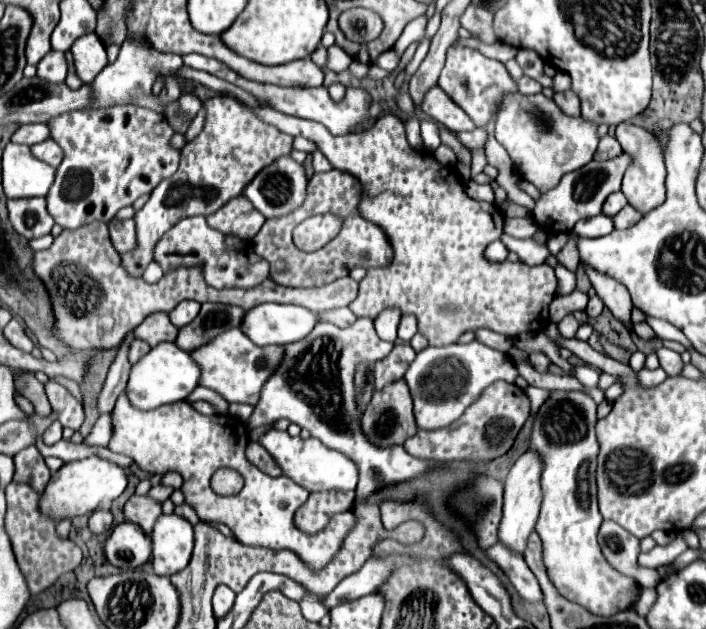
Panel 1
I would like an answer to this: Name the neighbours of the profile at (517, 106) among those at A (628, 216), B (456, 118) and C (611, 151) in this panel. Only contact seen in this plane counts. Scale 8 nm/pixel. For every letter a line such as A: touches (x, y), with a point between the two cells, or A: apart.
A: apart
B: apart
C: touches (597, 148)

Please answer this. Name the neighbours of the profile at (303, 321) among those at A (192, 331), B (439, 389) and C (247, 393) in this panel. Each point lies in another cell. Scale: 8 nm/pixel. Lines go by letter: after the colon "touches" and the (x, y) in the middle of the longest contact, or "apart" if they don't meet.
A: touches (243, 319)
B: apart
C: touches (256, 343)

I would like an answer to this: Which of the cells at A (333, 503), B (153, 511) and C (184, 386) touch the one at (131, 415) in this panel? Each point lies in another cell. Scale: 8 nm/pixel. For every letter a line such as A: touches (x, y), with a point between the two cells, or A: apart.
A: touches (318, 531)
B: apart
C: touches (150, 409)

